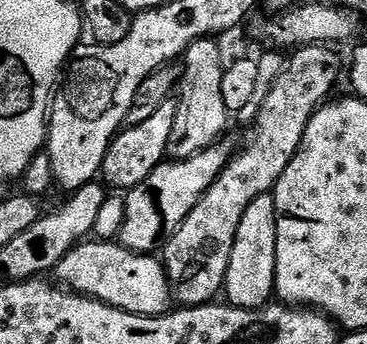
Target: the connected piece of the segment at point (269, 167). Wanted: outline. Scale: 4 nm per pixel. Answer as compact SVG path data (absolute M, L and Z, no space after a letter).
M307 45L303 46L301 49L295 50L293 54L291 54L295 55L287 61L286 68L284 68L283 71L275 77L274 84L272 84L270 87L270 92L268 92L266 96L264 96L265 94L261 96L261 99L263 98L262 108L259 109L258 116L256 116L254 119L254 132L251 133L250 140L248 140L246 143L246 148L244 148L243 151L241 148L241 150L239 150L237 154L231 158L230 162L226 164L226 168L224 168L220 174L218 174L218 179L216 181L212 181L212 185L209 187L209 189L207 189L207 191L204 192L204 194L202 194L200 201L196 201L196 205L188 213L188 217L184 217L184 221L180 226L178 226L176 233L172 233L170 238L166 240L164 246L161 248L160 258L163 267L166 268L166 277L170 282L170 294L175 300L177 300L177 302L179 299L179 304L181 304L182 307L200 307L203 303L208 303L219 298L220 292L223 290L225 285L225 274L228 273L228 263L231 260L232 245L235 244L236 231L240 226L240 221L243 220L243 216L248 208L248 205L251 205L252 201L256 200L256 197L273 192L276 181L280 176L282 176L284 169L288 169L288 165L294 159L294 155L302 147L304 129L308 125L308 121L314 116L314 112L317 111L323 103L327 102L327 100L331 98L330 90L337 85L338 78L340 78L341 75L343 78L344 67L342 71L342 59L337 55L336 52L329 51L328 48L330 47L326 45Z

